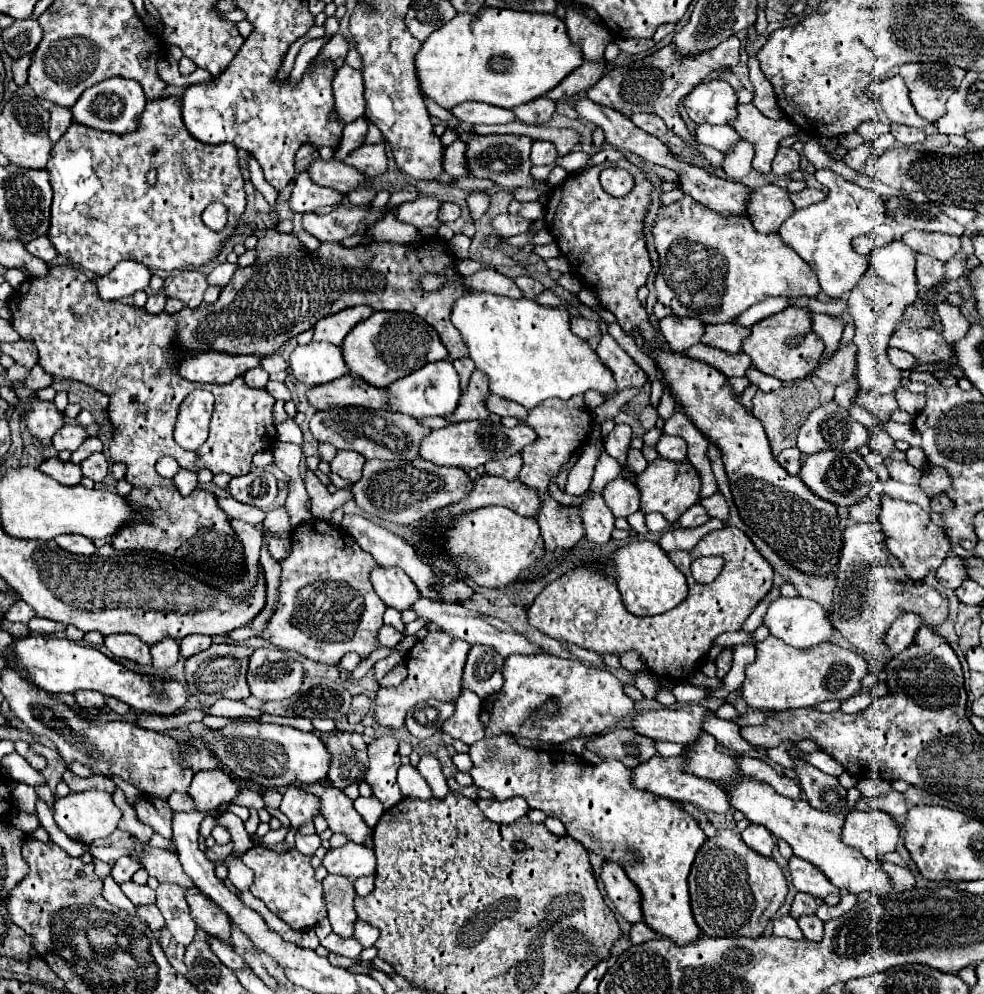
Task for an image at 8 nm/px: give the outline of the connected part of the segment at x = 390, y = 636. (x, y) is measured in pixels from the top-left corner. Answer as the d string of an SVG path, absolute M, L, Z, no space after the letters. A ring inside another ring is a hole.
M381 626L377 634L377 644L385 648L393 648L401 642L401 632L397 632L393 626Z

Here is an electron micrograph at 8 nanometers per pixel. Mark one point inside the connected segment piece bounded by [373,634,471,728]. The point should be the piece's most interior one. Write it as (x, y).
(435, 665)

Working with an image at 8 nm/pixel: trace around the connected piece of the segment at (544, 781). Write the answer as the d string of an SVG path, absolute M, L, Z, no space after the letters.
M502 734L494 738L483 738L471 746L471 778L473 784L485 788L495 794L497 800L507 800L513 796L527 798L531 808L545 812L551 818L557 818L565 824L569 836L581 842L587 850L599 852L601 858L617 862L623 866L627 878L641 892L641 910L643 922L663 938L669 938L677 946L687 946L699 938L703 938L701 928L697 926L691 902L689 902L689 886L687 876L691 870L691 862L699 850L699 844L707 840L699 824L691 814L683 812L675 802L655 798L653 794L643 794L643 790L635 790L631 786L631 770L617 760L603 760L593 766L567 752L541 752L515 744L512 734Z

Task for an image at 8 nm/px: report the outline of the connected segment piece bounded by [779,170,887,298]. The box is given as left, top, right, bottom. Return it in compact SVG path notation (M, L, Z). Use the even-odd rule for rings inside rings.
M817 170L815 178L827 186L827 198L819 204L795 210L783 222L779 234L803 260L807 260L816 273L821 290L833 298L841 298L859 282L867 268L867 258L851 248L851 240L885 222L885 200L873 190L859 188L831 170Z

